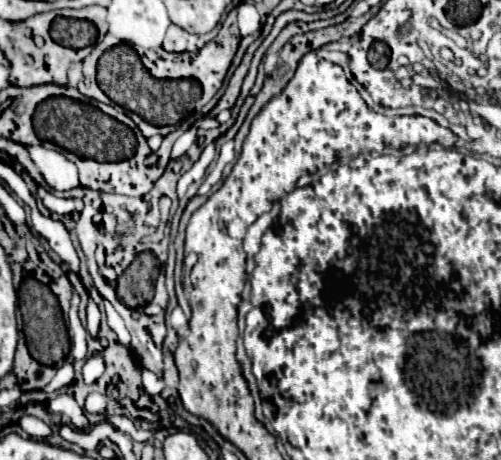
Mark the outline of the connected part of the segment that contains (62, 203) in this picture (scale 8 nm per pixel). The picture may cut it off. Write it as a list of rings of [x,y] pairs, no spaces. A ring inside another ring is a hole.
[[[41,186],[38,187],[38,195],[48,210],[59,215],[67,215],[73,212],[80,213],[84,207],[80,199],[57,197]]]

